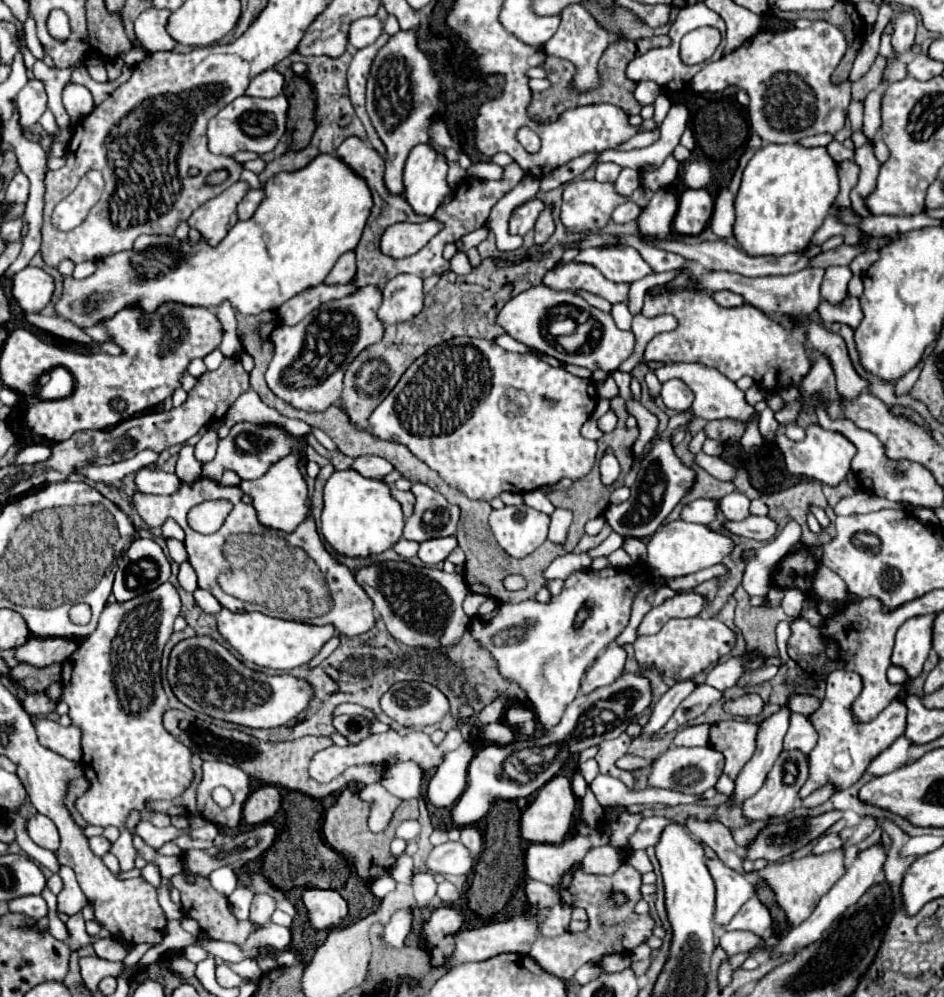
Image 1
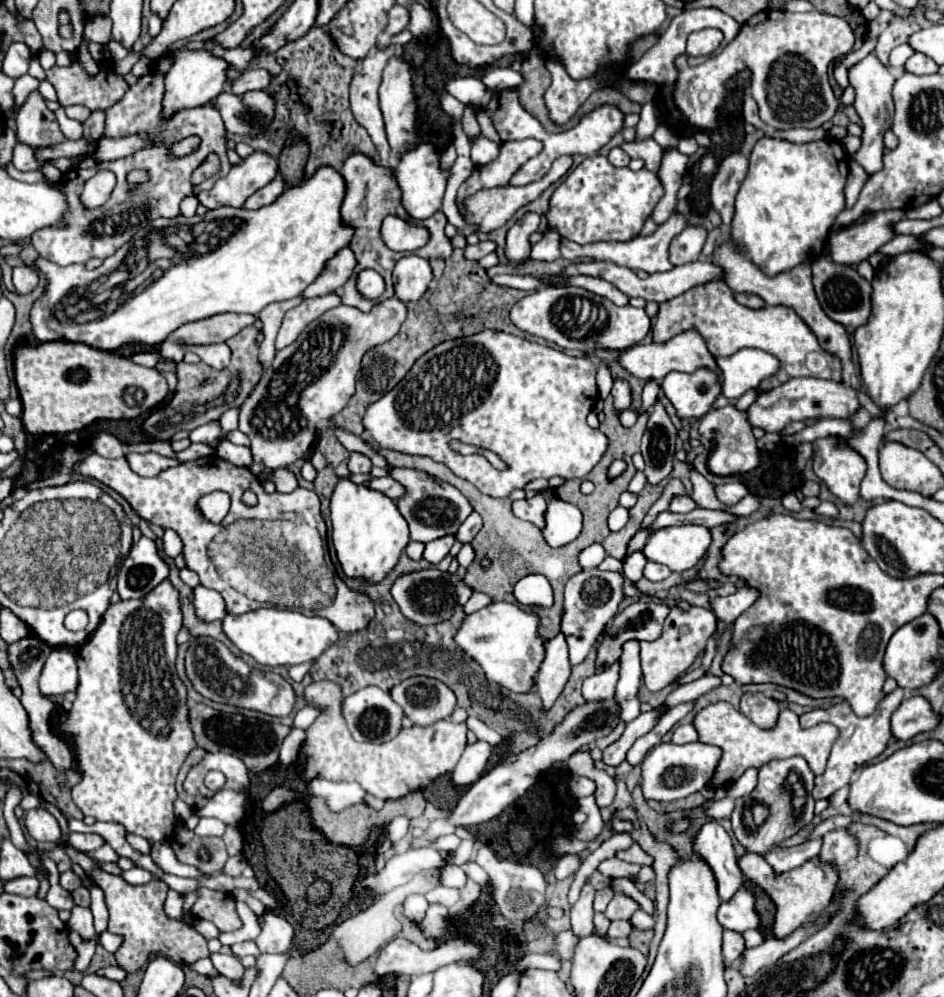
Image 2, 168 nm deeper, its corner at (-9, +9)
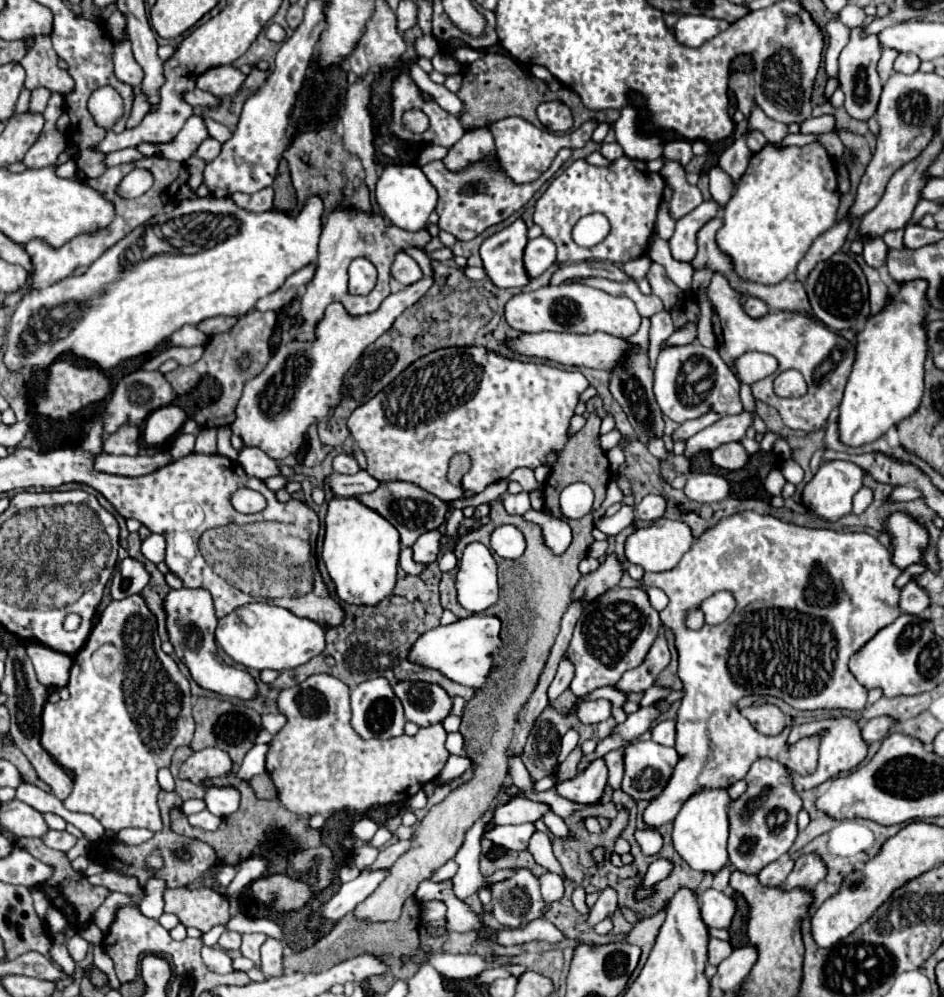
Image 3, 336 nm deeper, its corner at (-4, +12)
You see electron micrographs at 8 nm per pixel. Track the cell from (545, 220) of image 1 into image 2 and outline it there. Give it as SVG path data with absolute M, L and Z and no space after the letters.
M548 228L544 232L544 238L532 246L530 258L532 260L544 260L544 262L560 258L560 234L556 228Z

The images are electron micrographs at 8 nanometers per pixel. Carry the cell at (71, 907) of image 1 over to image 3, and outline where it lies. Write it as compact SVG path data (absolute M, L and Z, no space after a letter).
M75 935L75 937L71 937L71 939L67 941L67 951L69 951L69 955L71 955L71 959L73 959L75 963L79 963L79 961L85 959L87 949L89 949L89 943L87 943L83 937L79 937L79 935Z

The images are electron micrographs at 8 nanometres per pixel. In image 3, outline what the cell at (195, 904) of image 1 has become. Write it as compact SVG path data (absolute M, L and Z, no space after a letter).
M165 889L165 913L173 913L185 927L207 933L211 927L229 921L227 897L213 889Z

